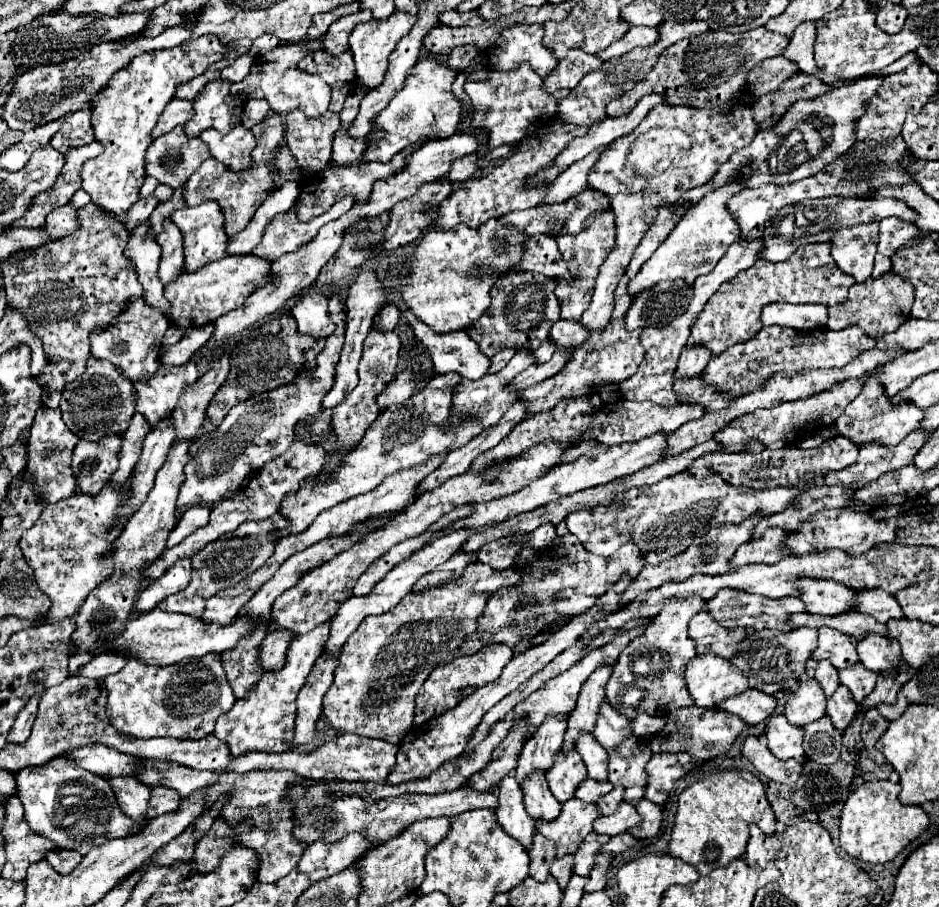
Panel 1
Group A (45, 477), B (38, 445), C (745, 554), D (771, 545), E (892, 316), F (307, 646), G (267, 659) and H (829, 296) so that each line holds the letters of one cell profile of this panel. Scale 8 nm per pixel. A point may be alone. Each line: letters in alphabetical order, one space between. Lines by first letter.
A B
C D
E
F
G
H

